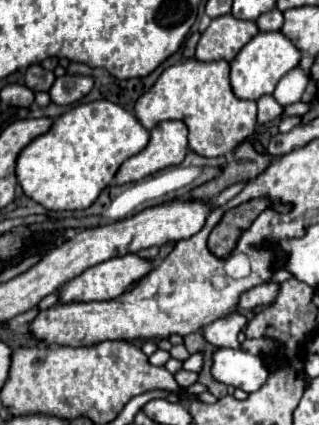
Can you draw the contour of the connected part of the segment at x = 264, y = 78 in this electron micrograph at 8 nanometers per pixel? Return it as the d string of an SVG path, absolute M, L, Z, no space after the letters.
M280 31L254 35L230 63L230 85L234 95L238 99L260 99L262 95L270 95L280 77L284 77L290 69L298 67L300 57L302 53Z

